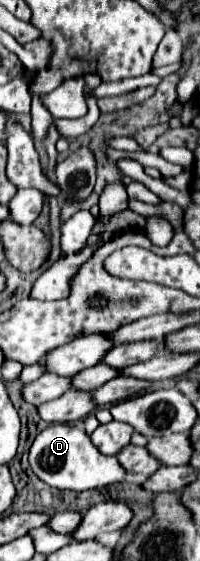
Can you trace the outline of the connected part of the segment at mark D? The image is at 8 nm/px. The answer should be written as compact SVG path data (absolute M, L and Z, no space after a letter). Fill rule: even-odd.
M50 424L46 430L42 430L30 448L28 460L34 474L42 482L60 490L82 492L82 490L102 488L114 482L122 482L126 474L114 456L104 456L90 442L90 436L82 428L70 424Z

